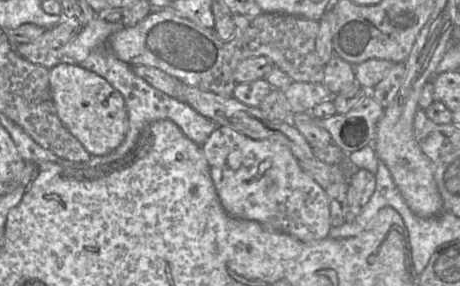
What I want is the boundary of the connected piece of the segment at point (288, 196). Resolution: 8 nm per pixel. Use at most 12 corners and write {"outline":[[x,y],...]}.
{"outline":[[218,126],[202,151],[229,215],[304,243],[328,194],[285,144]]}

